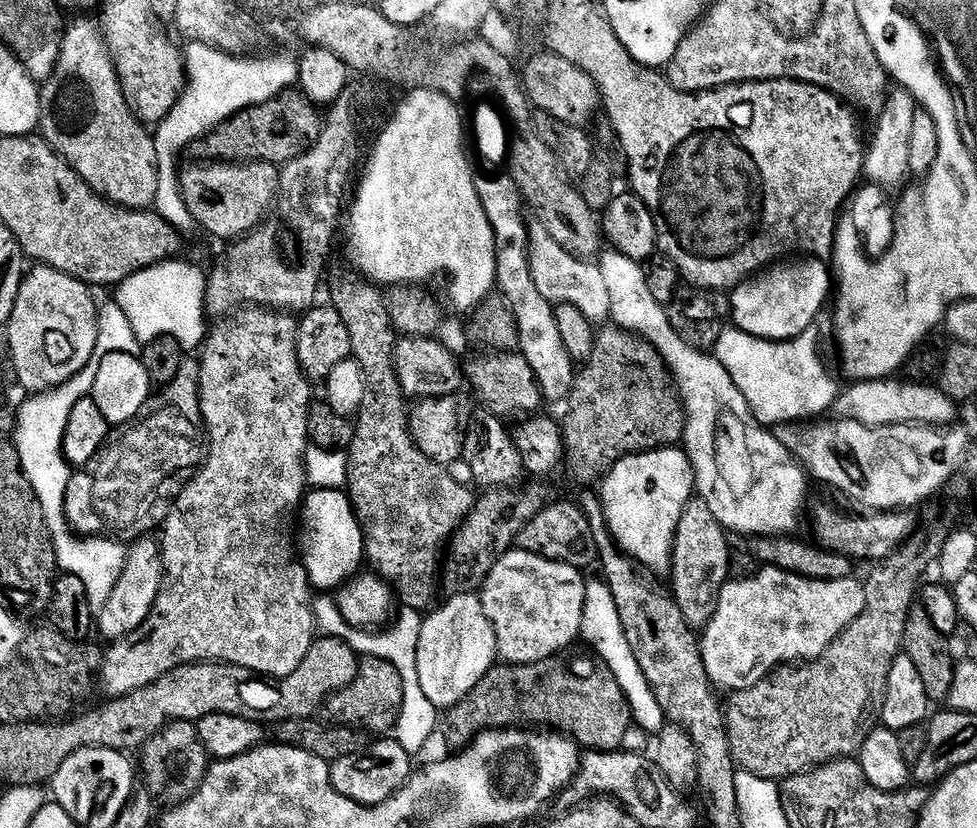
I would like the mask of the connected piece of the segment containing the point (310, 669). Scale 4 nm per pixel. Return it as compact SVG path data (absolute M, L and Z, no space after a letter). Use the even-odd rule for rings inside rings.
M317 639L312 645L312 652L298 666L298 670L283 681L279 686L272 686L264 696L264 708L272 712L275 708L281 708L285 717L293 720L306 720L317 715L316 711L320 708L320 700L328 696L328 692L340 692L352 687L357 683L361 661L358 653L351 644L340 640ZM341 640L341 641L340 641ZM357 659L357 660L356 660Z

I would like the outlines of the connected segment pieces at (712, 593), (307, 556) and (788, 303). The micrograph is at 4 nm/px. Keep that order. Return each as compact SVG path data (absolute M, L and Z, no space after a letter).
M694 498L686 506L676 531L676 542L672 548L671 569L676 570L676 584L688 596L693 596L700 604L711 605L720 595L721 588L729 579L727 568L732 564L732 552L726 548L722 556L710 556L710 544L706 540L694 540L700 530L706 530L710 536L718 536L720 543L728 540L729 533L714 518L704 500Z
M321 488L307 493L302 505L302 531L298 536L298 544L302 549L304 569L308 572L313 589L339 589L363 569L360 567L366 564L366 529L360 517L356 515L356 509L353 508L347 491Z
M804 258L801 264L778 266L778 280L767 280L764 276L762 296L756 296L756 312L754 308L740 308L740 316L734 321L735 327L760 340L773 342L792 342L800 336L820 316L824 303L829 303L828 291L834 288L834 280L830 268L823 259Z

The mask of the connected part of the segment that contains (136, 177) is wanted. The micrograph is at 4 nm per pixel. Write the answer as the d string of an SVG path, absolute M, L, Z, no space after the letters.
M84 14L76 20L67 25L66 33L64 36L63 50L60 52L60 61L57 64L56 71L54 73L54 84L57 84L56 93L52 97L47 97L46 104L52 107L52 112L45 111L42 116L42 136L47 140L65 160L73 170L86 181L99 196L103 196L105 200L109 200L112 204L119 204L120 207L129 210L148 210L153 207L152 204L156 200L156 195L160 192L160 171L162 171L162 165L158 160L158 155L155 153L155 142L153 140L153 133L149 131L143 120L136 114L135 107L130 103L130 97L127 92L124 91L124 86L120 78L119 71L116 67L116 62L113 53L110 51L109 41L106 39L104 29L101 27L99 19L90 17L91 15Z

